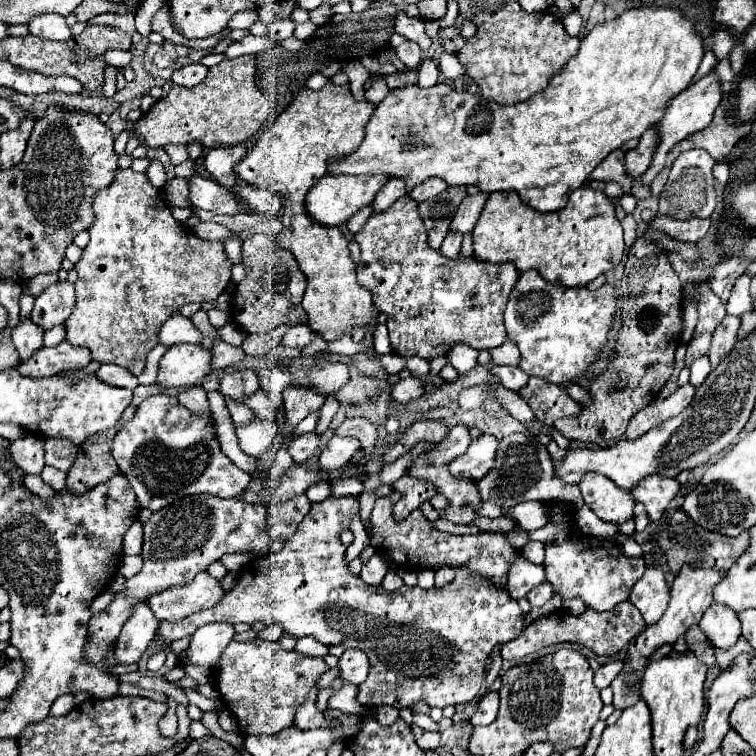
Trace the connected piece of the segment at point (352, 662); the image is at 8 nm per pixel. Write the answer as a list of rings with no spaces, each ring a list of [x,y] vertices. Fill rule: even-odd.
[[[346,649],[338,659],[338,669],[338,677],[354,685],[360,685],[368,677],[368,657],[358,649]]]

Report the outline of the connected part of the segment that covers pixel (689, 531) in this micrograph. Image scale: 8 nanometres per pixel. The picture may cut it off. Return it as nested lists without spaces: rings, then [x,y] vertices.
[[[678,509],[672,515],[668,527],[660,533],[658,545],[660,545],[662,553],[666,555],[668,567],[674,575],[678,575],[682,565],[686,565],[686,563],[692,567],[716,567],[720,571],[728,571],[730,565],[750,547],[750,533],[744,531],[738,537],[726,537],[720,533],[710,533],[710,531],[702,529],[700,525],[692,523],[690,517],[682,509]]]

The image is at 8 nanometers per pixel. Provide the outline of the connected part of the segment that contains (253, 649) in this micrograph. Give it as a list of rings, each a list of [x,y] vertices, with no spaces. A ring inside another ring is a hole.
[[[260,637],[244,643],[230,641],[216,665],[216,687],[222,701],[228,703],[230,711],[236,715],[242,733],[278,733],[294,723],[298,705],[306,699],[310,687],[316,685],[324,671],[328,671],[328,667],[322,657],[286,651],[280,643],[270,643]],[[250,709],[254,709],[254,713],[250,713]]]

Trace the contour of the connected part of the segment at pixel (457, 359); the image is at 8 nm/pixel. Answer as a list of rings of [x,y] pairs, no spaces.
[[[456,345],[454,349],[450,349],[450,353],[446,353],[446,357],[458,373],[468,373],[476,365],[478,351],[468,349],[468,345]]]

